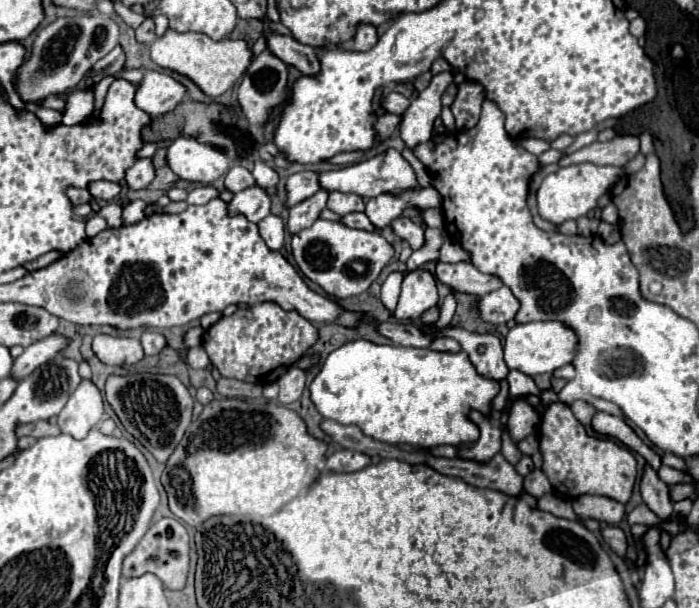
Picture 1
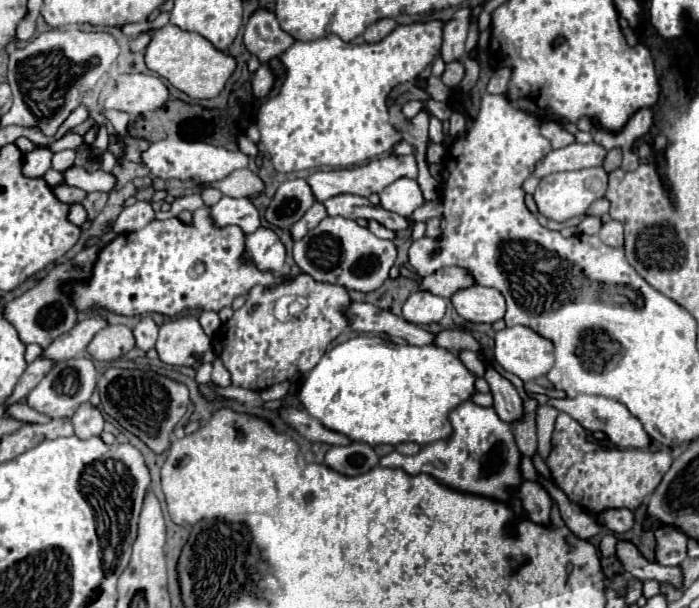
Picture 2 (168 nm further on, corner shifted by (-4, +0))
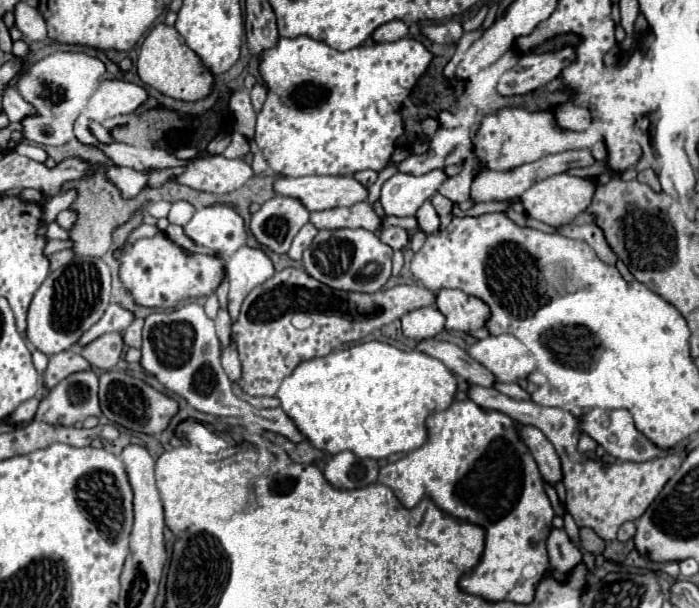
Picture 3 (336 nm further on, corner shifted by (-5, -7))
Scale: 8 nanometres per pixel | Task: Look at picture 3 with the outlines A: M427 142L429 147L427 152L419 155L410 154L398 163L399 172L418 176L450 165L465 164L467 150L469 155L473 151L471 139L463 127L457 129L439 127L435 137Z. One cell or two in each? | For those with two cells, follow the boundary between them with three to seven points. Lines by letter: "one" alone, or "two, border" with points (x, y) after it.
A: one

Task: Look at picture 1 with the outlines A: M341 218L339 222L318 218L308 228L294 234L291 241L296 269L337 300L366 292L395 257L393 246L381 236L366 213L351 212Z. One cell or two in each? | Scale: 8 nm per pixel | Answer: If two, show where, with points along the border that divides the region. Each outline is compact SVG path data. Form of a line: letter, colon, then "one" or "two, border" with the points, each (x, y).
A: two, border (340, 221), (350, 227), (376, 231)

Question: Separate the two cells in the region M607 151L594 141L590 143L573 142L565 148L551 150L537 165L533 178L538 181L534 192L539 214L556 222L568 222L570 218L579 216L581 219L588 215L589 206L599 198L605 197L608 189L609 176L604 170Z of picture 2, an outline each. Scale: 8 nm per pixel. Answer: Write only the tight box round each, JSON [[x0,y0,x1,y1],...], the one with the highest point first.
[[533,141,607,180],[534,167,609,222]]

